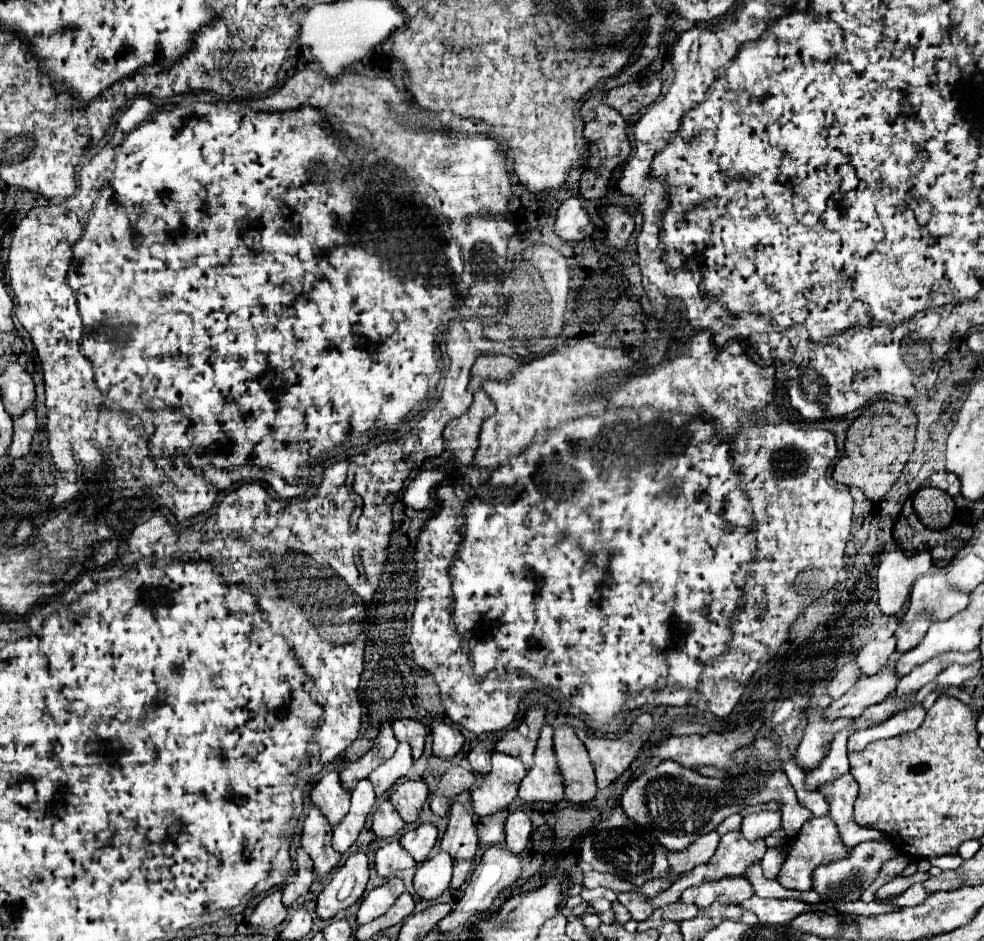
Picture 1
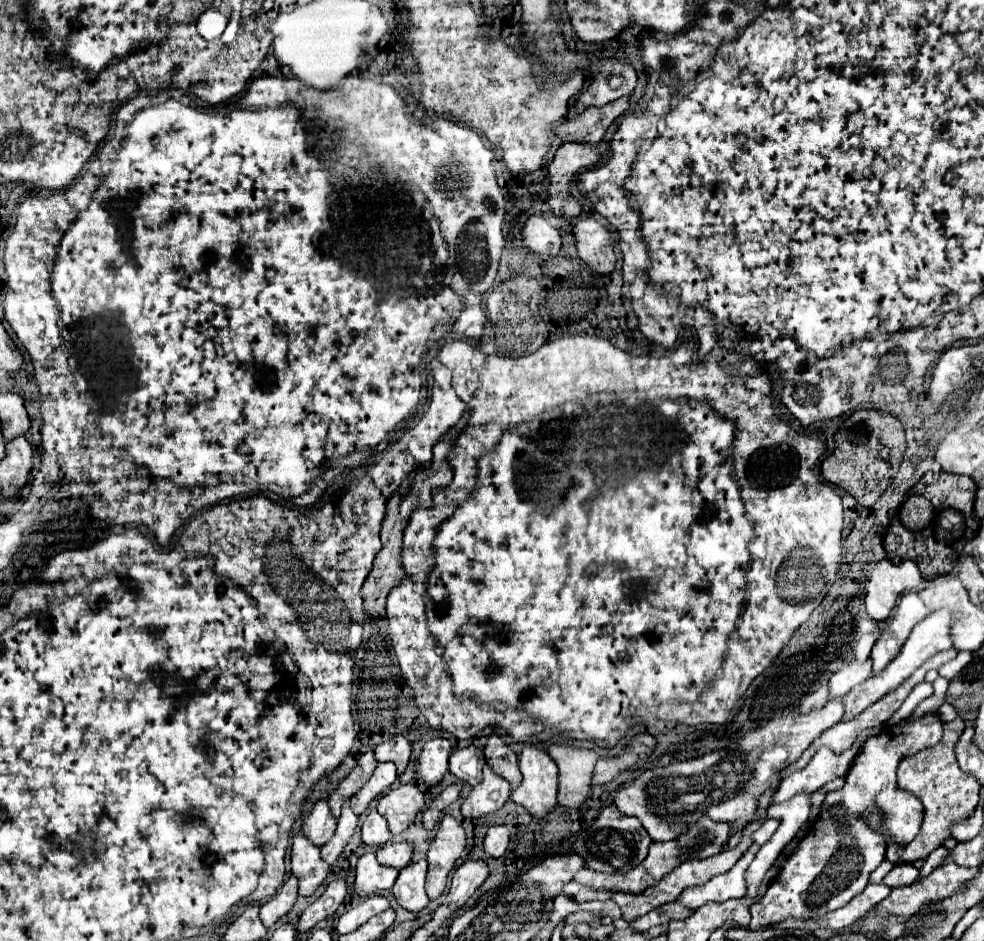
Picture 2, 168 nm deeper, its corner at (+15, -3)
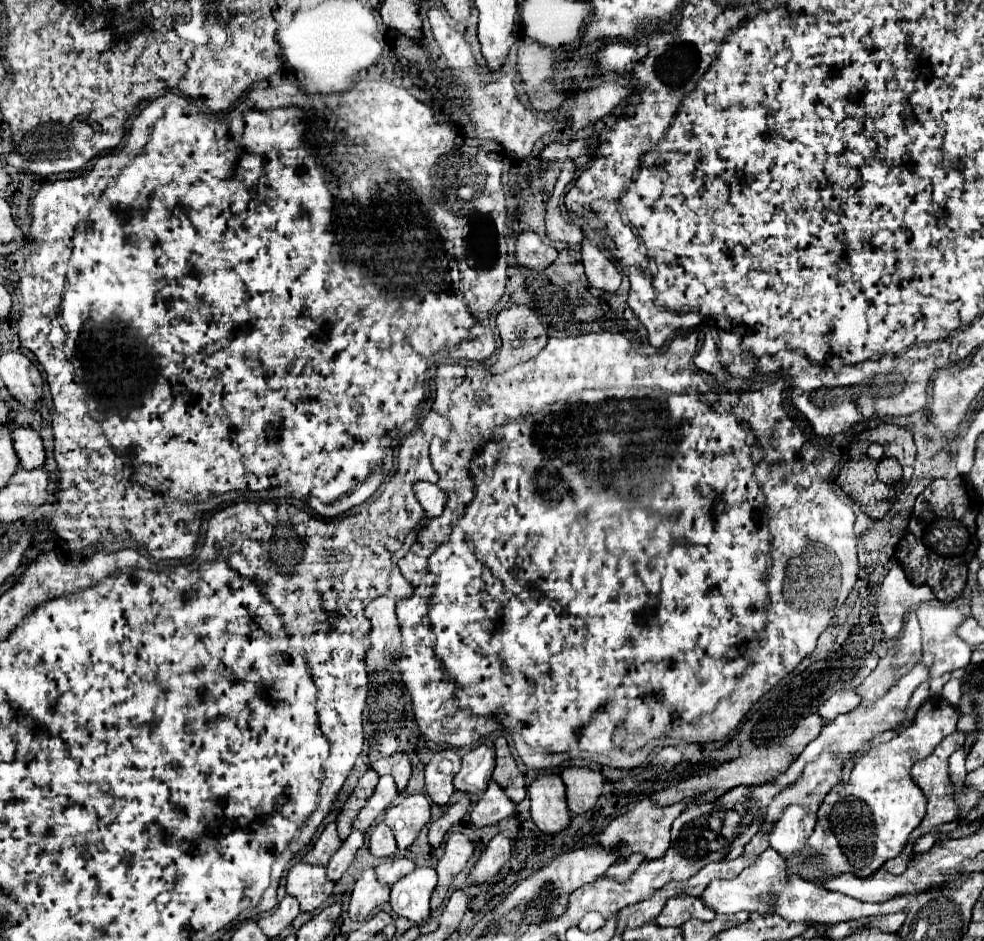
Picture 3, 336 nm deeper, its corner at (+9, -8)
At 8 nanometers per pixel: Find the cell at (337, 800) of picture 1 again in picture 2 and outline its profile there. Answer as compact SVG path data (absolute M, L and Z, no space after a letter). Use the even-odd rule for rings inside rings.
M324 800L316 802L314 808L312 808L312 812L310 812L310 816L304 820L304 826L302 826L304 836L314 846L320 848L322 844L326 844L334 836L334 830L336 830L336 820L330 814L328 804Z

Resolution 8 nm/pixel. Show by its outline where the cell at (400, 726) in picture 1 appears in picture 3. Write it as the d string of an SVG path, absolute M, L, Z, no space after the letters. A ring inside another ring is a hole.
M398 753L394 757L384 757L372 763L372 769L378 775L392 775L396 781L398 791L404 791L408 779L410 779L410 759L408 753Z

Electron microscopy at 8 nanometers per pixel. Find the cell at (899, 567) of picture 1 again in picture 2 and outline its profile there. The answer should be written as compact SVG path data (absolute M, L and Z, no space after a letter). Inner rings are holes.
M882 560L876 564L870 580L866 582L866 610L872 620L886 620L902 592L912 592L922 586L922 574L914 562L892 564Z

